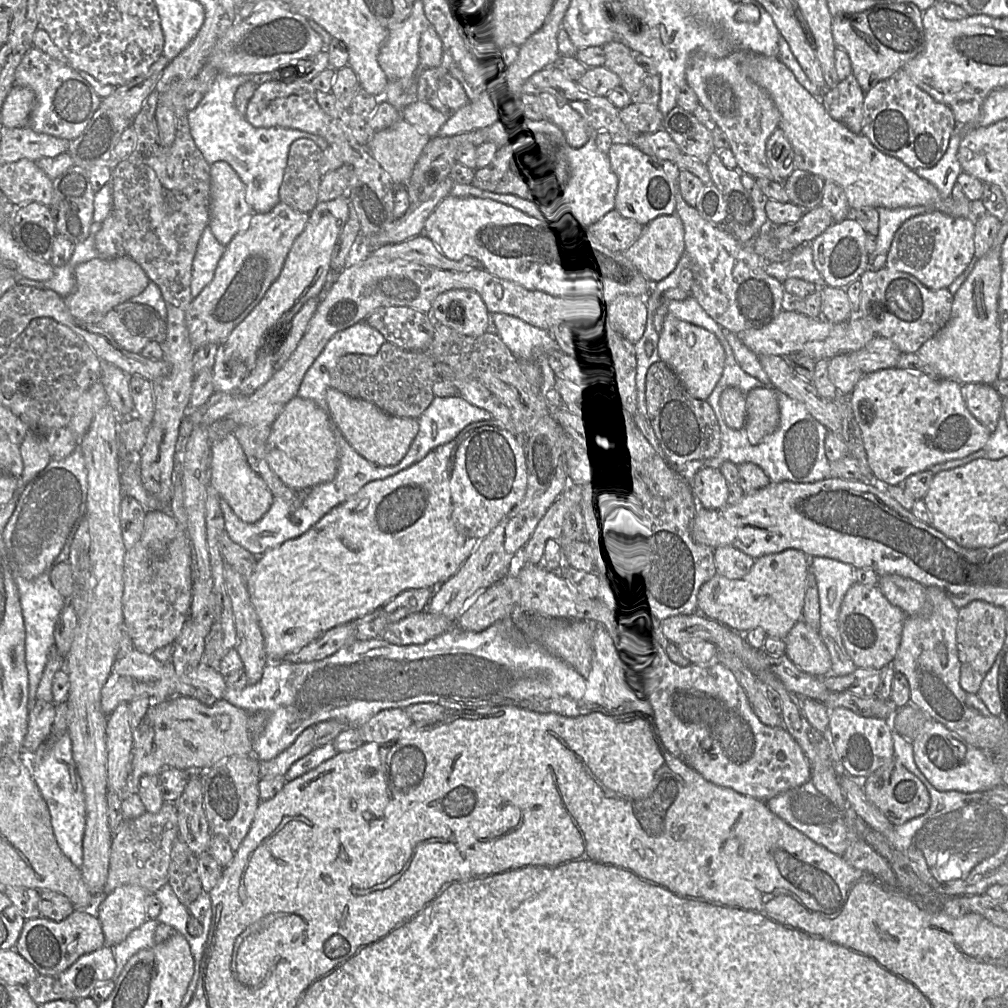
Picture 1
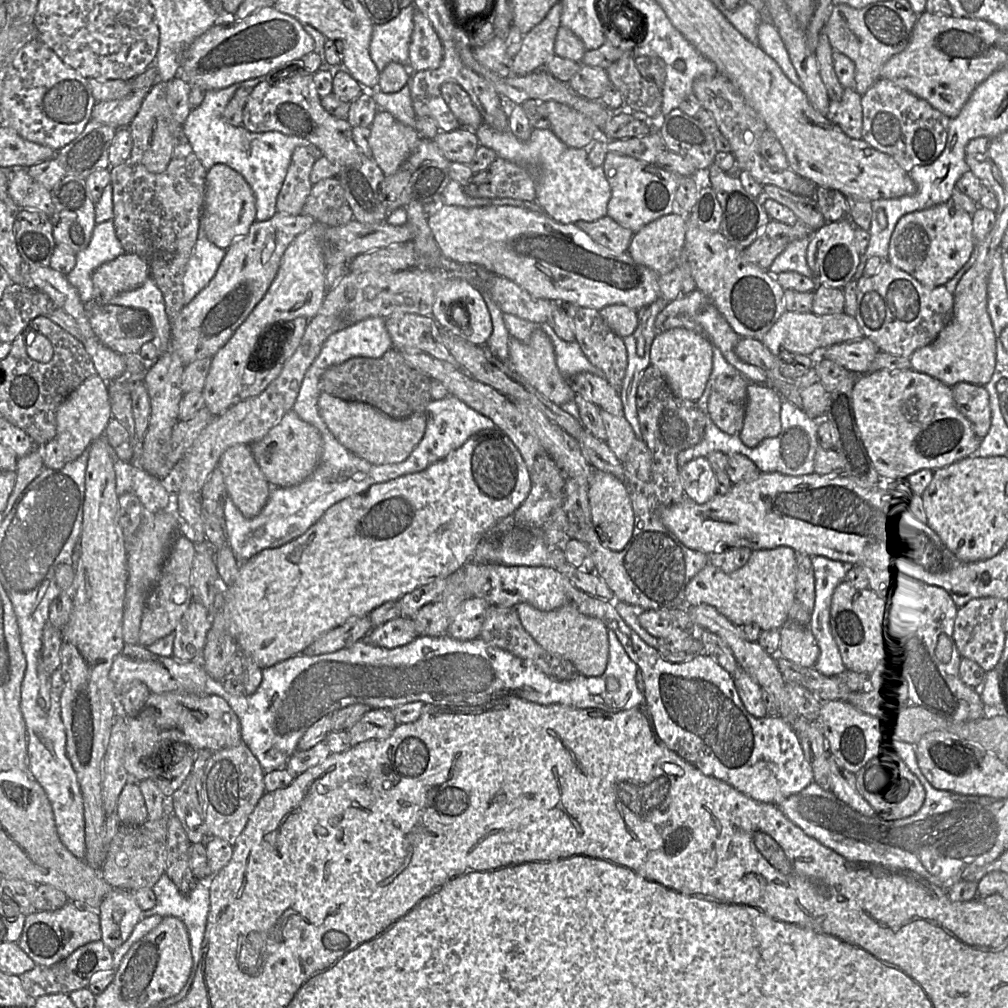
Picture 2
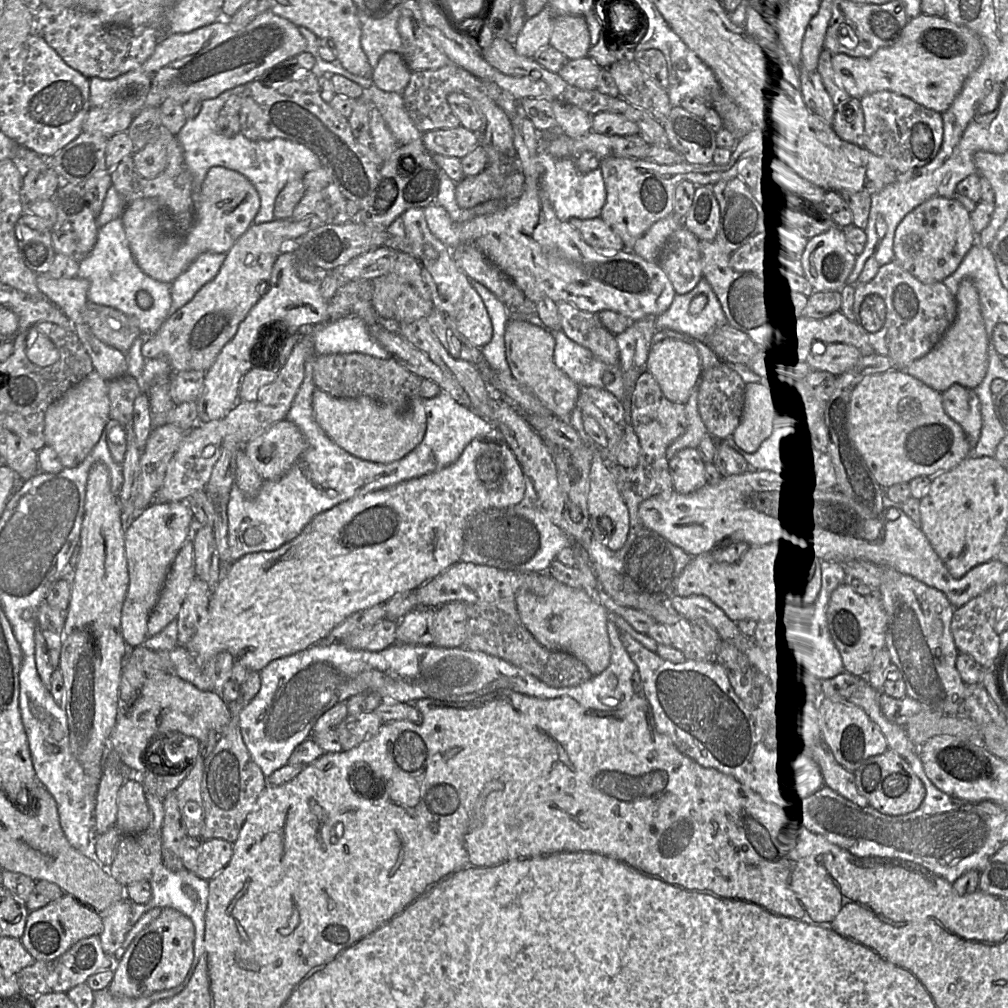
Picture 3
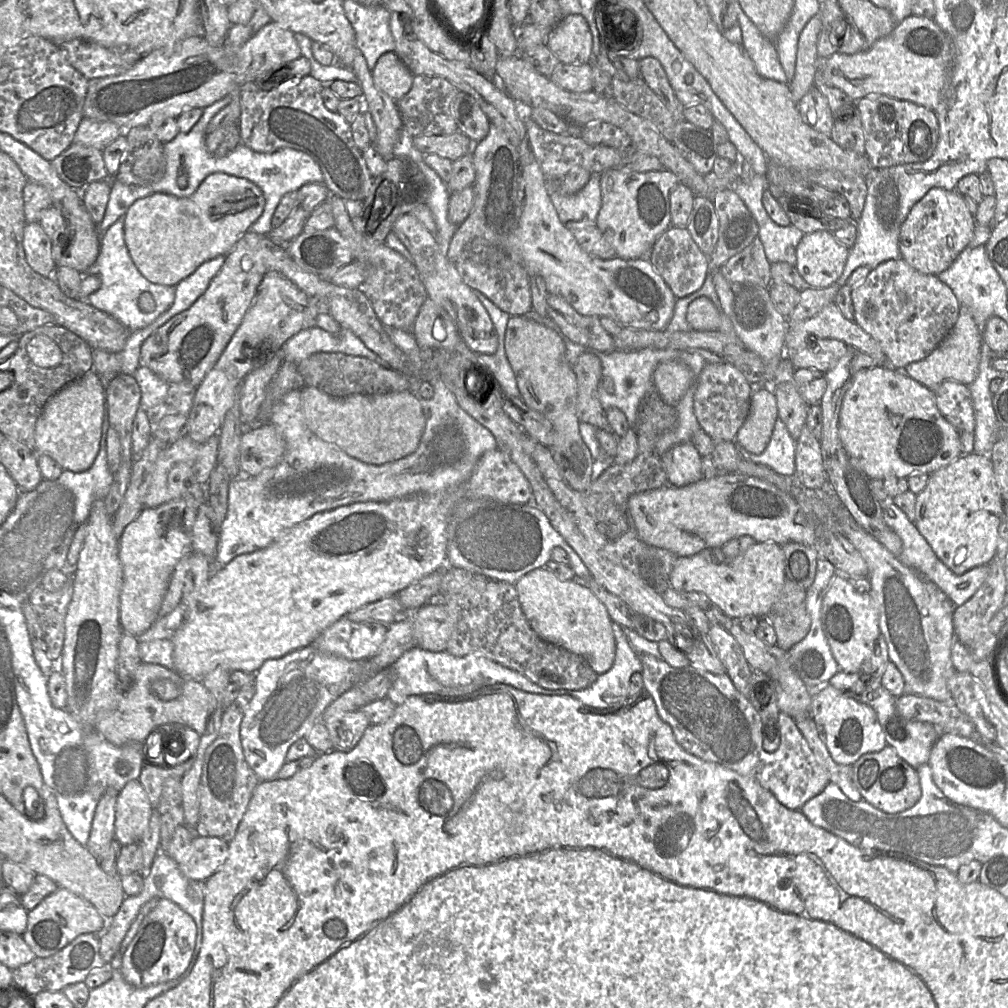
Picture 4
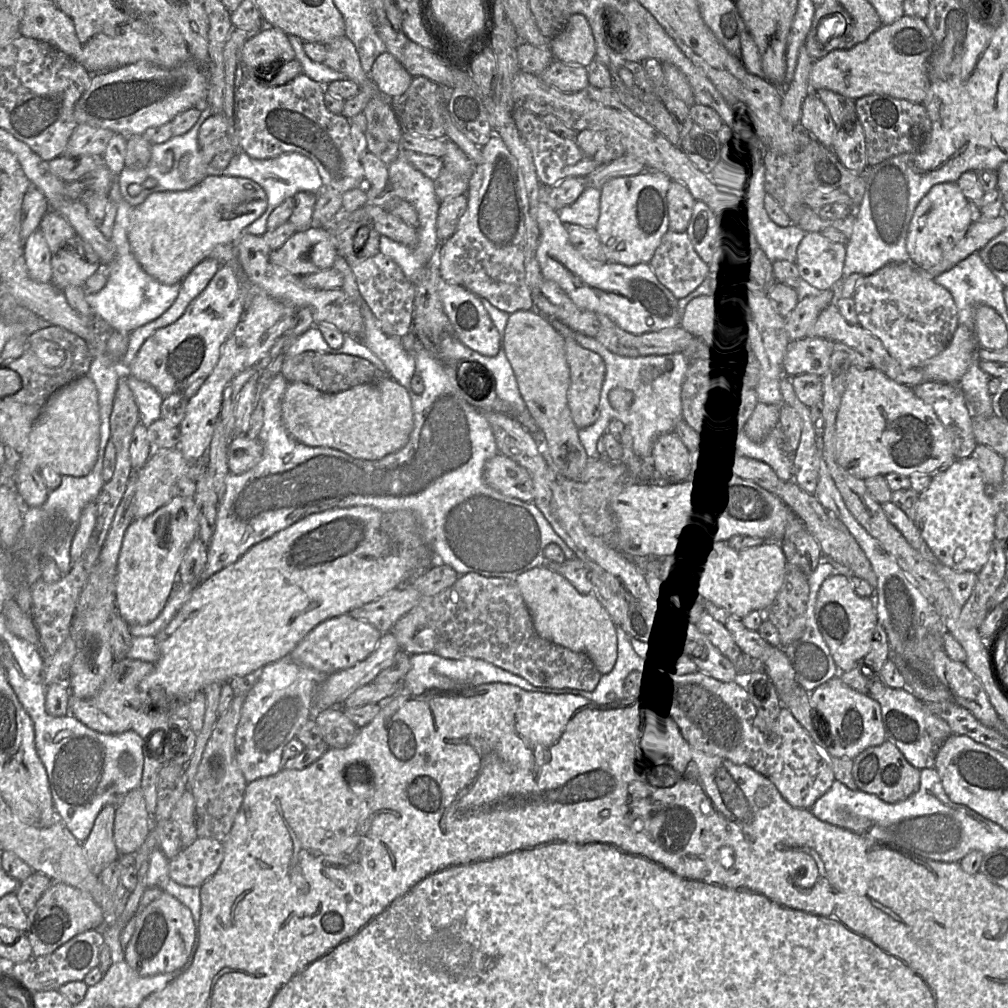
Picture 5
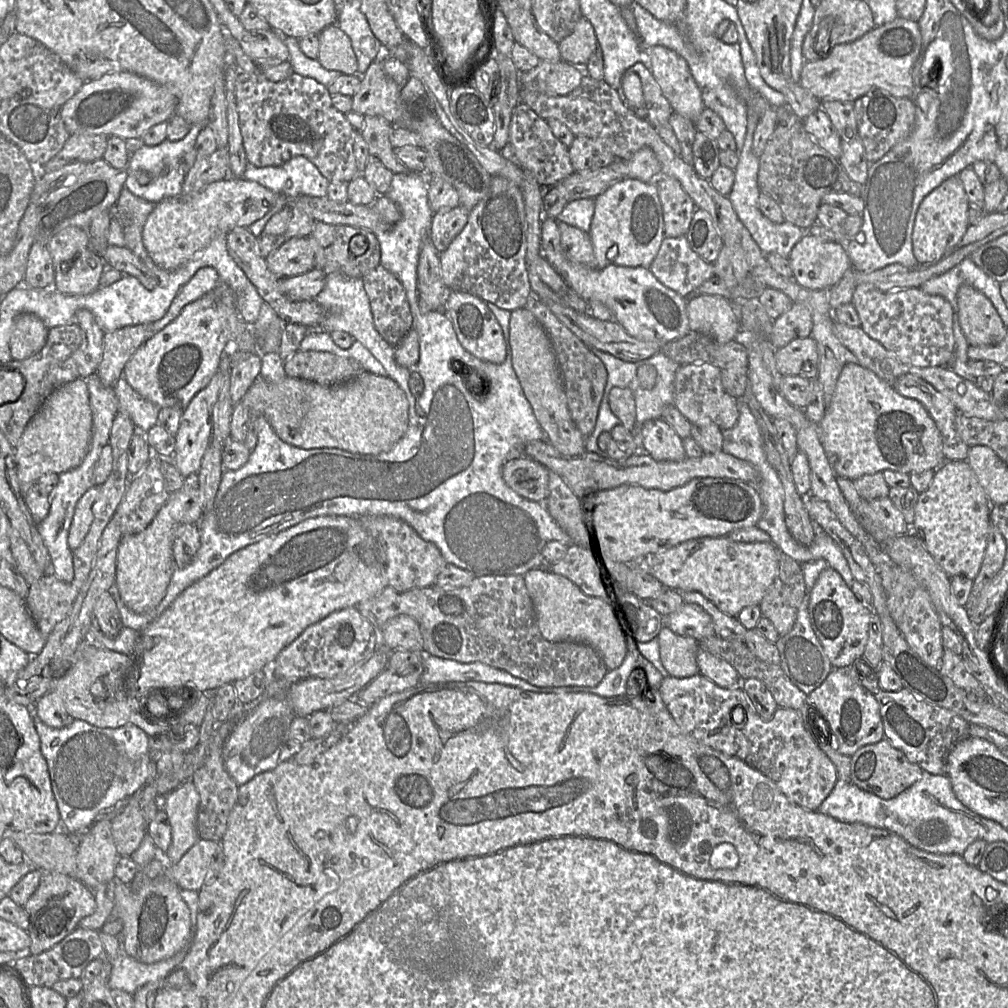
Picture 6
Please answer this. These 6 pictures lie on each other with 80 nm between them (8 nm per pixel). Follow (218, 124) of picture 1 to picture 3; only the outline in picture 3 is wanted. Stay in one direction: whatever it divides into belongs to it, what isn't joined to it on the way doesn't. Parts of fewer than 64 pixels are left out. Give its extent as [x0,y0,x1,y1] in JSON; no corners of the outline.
[176,84,322,224]

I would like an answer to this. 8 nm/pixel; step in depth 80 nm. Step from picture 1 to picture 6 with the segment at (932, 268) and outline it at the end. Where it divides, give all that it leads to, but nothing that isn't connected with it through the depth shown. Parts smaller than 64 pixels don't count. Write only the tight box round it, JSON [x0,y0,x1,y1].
[912,175,969,265]

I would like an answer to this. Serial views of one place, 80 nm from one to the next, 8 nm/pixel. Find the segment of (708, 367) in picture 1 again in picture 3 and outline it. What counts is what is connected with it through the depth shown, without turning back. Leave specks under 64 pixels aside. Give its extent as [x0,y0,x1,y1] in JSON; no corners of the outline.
[646,338,702,404]

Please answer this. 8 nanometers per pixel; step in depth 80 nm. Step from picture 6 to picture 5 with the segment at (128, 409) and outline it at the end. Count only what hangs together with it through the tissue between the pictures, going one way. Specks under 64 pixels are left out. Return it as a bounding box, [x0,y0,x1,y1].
[127,375,164,427]

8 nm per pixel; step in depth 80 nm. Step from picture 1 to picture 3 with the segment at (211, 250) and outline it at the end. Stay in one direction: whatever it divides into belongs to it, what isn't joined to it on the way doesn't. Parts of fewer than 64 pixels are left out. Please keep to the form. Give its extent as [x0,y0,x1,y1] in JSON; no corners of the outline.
[169,252,225,316]

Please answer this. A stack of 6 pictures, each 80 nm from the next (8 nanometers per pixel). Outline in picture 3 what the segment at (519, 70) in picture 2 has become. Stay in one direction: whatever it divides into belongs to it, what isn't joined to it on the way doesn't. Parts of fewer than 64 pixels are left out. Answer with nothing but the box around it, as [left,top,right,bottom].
[515,5,555,58]

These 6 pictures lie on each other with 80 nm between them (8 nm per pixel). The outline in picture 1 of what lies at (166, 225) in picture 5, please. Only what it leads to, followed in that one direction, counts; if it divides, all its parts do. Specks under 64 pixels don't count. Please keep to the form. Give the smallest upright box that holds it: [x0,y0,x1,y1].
[208,161,253,246]

